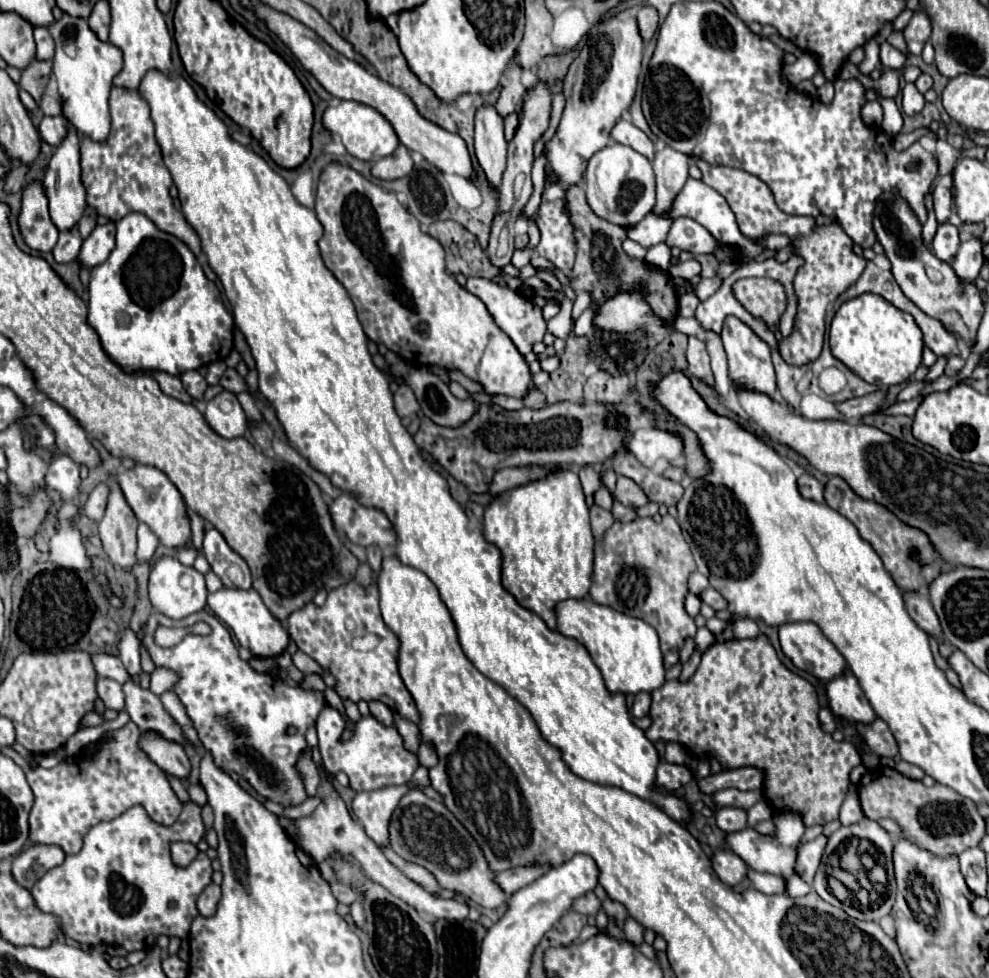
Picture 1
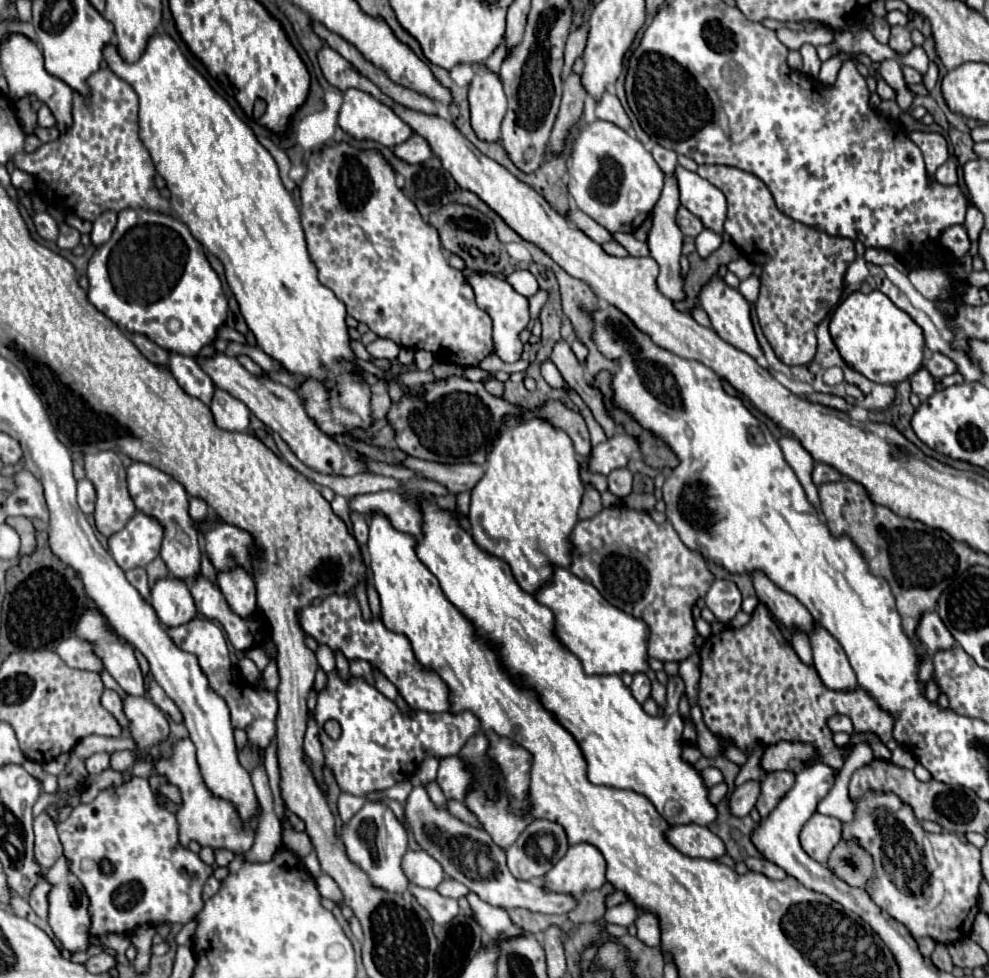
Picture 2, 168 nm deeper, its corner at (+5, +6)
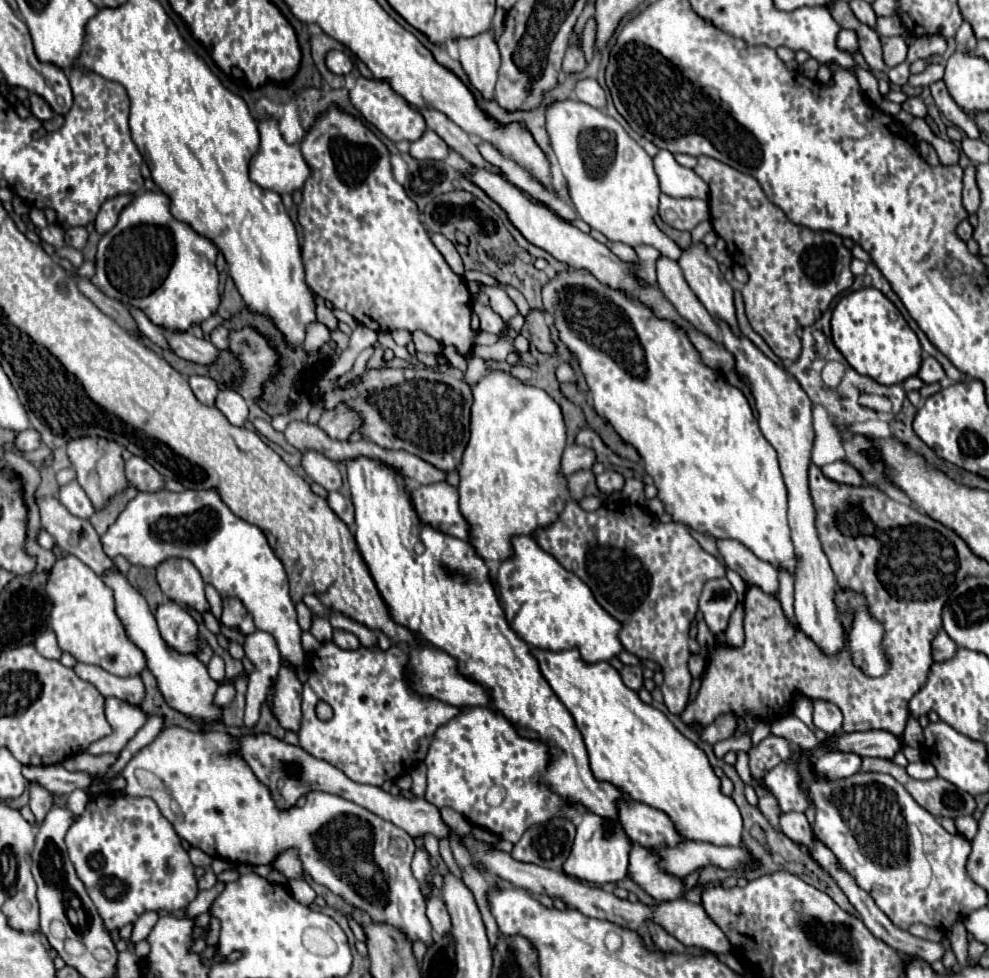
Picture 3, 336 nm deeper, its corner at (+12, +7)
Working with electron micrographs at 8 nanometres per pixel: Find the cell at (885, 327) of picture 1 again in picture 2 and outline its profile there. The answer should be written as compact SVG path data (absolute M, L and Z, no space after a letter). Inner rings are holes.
M879 289L865 295L861 291L851 293L835 309L829 333L845 363L875 383L901 383L921 367L925 347L923 331L907 313L897 305L891 305L891 299Z

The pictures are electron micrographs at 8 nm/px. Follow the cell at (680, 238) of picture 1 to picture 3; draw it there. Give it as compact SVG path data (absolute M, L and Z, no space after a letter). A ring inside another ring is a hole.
M660 194L660 218L676 228L676 230L692 230L698 222L708 220L708 202L692 200L692 198L672 198L668 194Z

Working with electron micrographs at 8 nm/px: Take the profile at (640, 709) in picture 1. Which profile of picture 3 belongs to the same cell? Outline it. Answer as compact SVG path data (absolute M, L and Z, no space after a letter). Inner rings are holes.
M624 666L620 670L620 676L628 688L632 688L632 690L642 688L642 668L640 666Z

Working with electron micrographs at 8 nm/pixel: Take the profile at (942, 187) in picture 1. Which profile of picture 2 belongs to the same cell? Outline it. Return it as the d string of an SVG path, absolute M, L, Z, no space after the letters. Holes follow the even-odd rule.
M951 157L943 167L937 169L935 179L939 185L955 185L957 183L957 159Z

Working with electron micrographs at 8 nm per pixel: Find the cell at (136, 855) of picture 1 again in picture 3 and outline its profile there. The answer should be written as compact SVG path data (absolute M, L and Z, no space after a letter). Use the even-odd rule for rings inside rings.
M124 792L116 794L98 794L94 796L86 812L74 820L66 832L66 844L70 860L76 868L76 876L84 882L88 896L96 904L98 912L104 918L108 930L122 928L124 924L136 922L144 912L174 912L186 908L198 894L194 866L188 858L188 852L180 846L180 838L174 832L172 824L164 820L160 808L154 800L134 798Z

